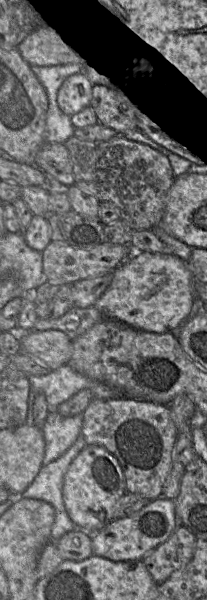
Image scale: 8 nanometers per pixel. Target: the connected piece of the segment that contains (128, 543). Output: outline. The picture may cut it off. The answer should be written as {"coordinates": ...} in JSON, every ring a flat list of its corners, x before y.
{"coordinates":[[167,498,152,500,138,513,112,520,103,529,95,532,91,536,93,555,114,562,142,560,159,545,165,543,178,526,174,501]]}

